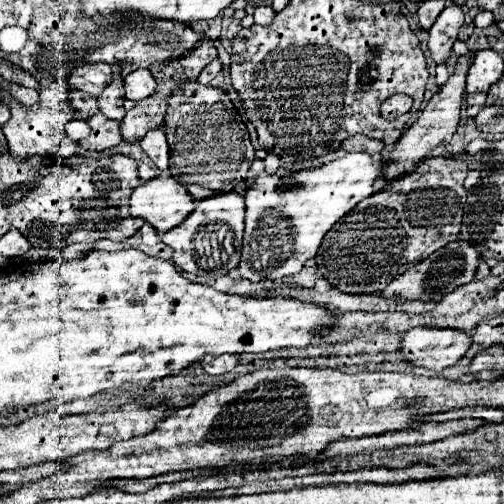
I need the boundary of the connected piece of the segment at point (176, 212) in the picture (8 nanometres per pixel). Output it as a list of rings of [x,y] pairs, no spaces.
[[[171,176],[153,178],[131,194],[129,210],[133,216],[149,222],[159,234],[179,226],[193,210],[195,200],[183,184]]]

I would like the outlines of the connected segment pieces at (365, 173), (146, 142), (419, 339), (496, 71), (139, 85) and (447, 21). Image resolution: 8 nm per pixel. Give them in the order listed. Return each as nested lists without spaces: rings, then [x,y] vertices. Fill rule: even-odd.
[[[349,152],[345,158],[329,162],[315,170],[305,172],[289,172],[285,168],[279,168],[277,174],[261,174],[255,182],[255,186],[247,188],[245,194],[245,236],[243,236],[243,252],[239,262],[239,276],[249,282],[261,282],[261,280],[281,280],[283,276],[291,276],[301,272],[303,264],[309,258],[315,258],[321,240],[325,234],[333,228],[335,222],[339,222],[349,210],[353,210],[363,198],[373,194],[375,182],[381,176],[381,154],[367,154],[367,152]]]
[[[161,128],[147,132],[147,136],[141,140],[141,148],[163,174],[169,174],[169,146]]]
[[[413,328],[401,336],[399,350],[409,364],[443,372],[467,354],[471,342],[471,336],[461,330]]]
[[[479,50],[467,72],[467,92],[487,92],[503,74],[503,56],[493,50]]]
[[[135,70],[125,78],[125,98],[127,100],[145,100],[147,96],[155,94],[157,84],[149,70]]]
[[[457,4],[447,6],[433,28],[429,30],[429,52],[435,64],[445,64],[453,44],[457,42],[457,34],[463,26],[463,8]]]

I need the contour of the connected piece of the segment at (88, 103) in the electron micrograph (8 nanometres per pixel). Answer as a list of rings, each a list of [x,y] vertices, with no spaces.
[[[72,89],[69,97],[72,107],[81,112],[81,114],[85,114],[85,116],[93,116],[93,114],[97,112],[97,98],[93,98],[91,94]]]

